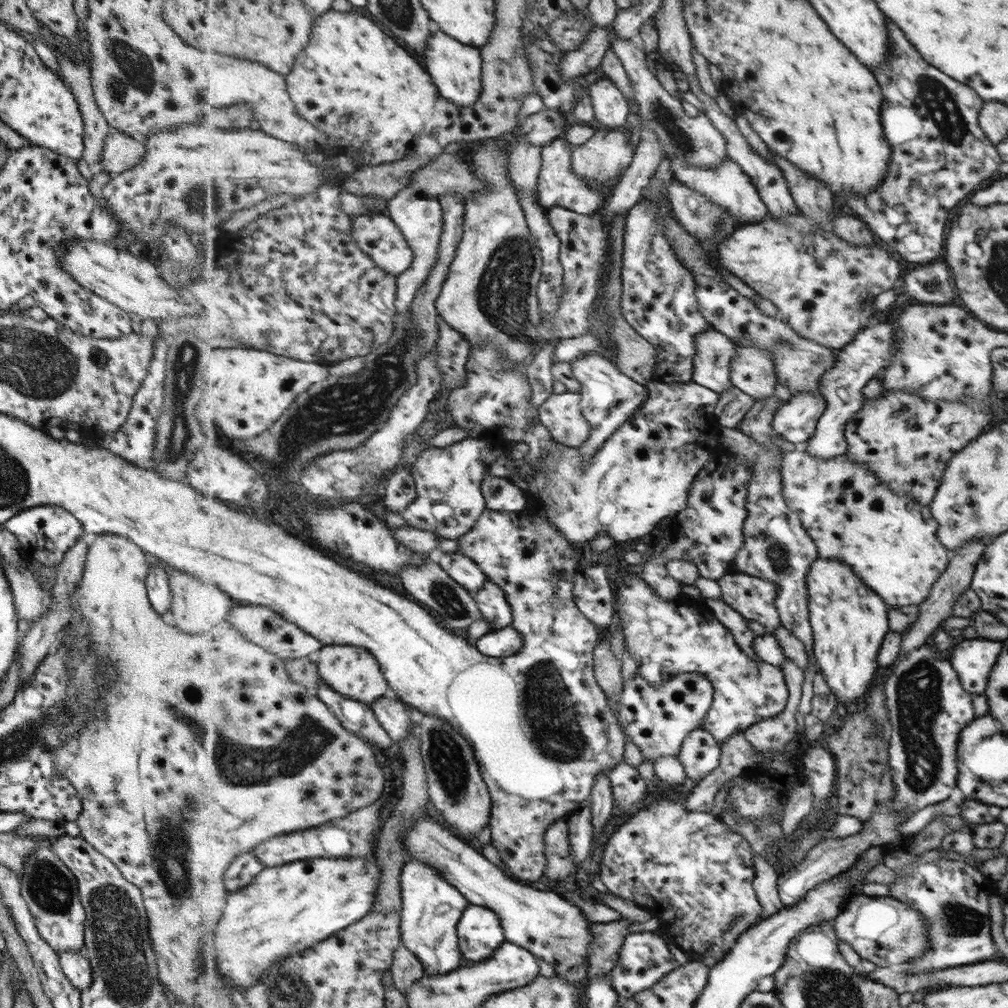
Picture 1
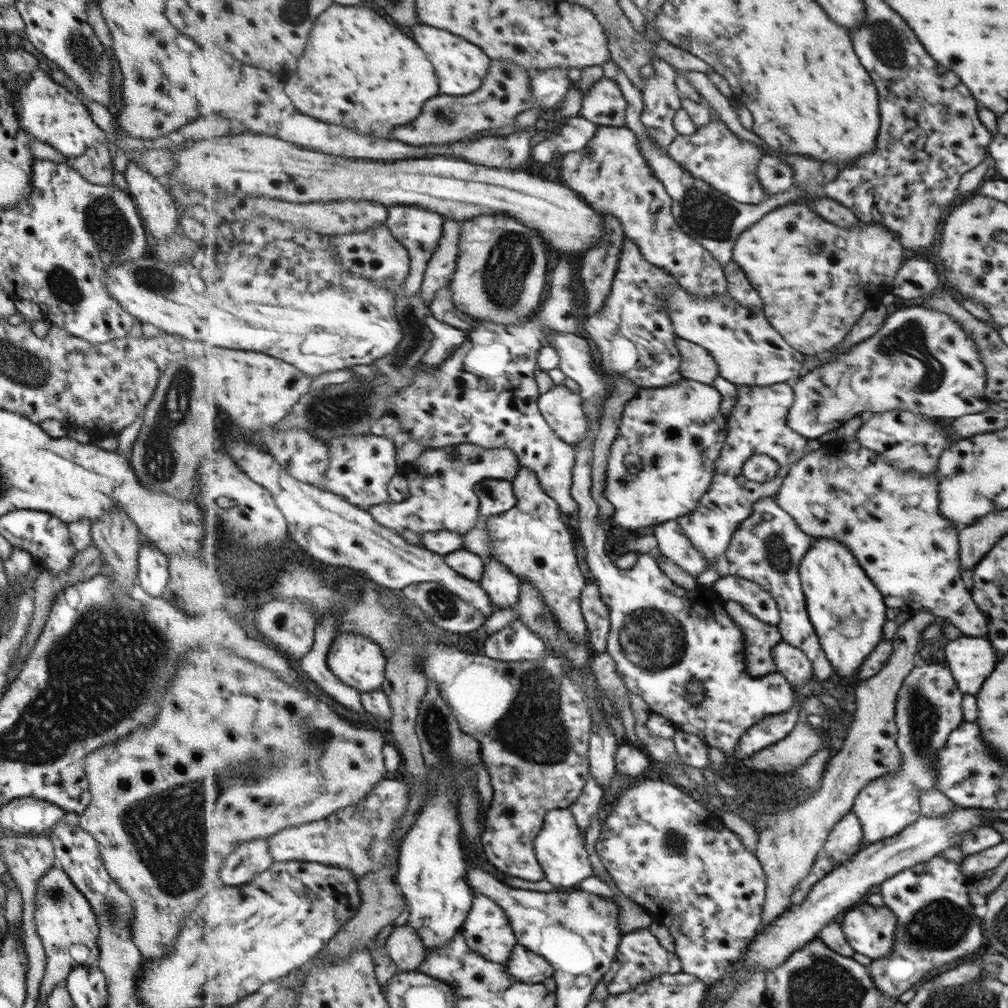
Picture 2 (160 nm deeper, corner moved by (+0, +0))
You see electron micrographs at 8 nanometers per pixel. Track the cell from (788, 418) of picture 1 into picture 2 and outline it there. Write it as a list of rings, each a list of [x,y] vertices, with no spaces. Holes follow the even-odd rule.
[[[903,308],[893,312],[882,322],[881,327],[868,339],[854,345],[845,352],[831,357],[822,365],[813,365],[810,371],[796,380],[795,402],[788,414],[791,429],[805,436],[806,439],[818,439],[836,428],[843,427],[848,420],[861,412],[887,412],[905,410],[917,412],[927,420],[950,421],[969,412],[986,412],[990,398],[986,394],[986,371],[979,355],[979,347],[965,333],[963,325],[941,310]]]

